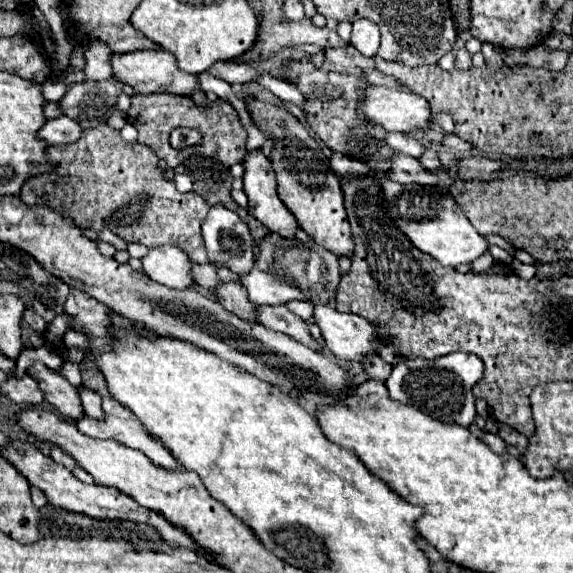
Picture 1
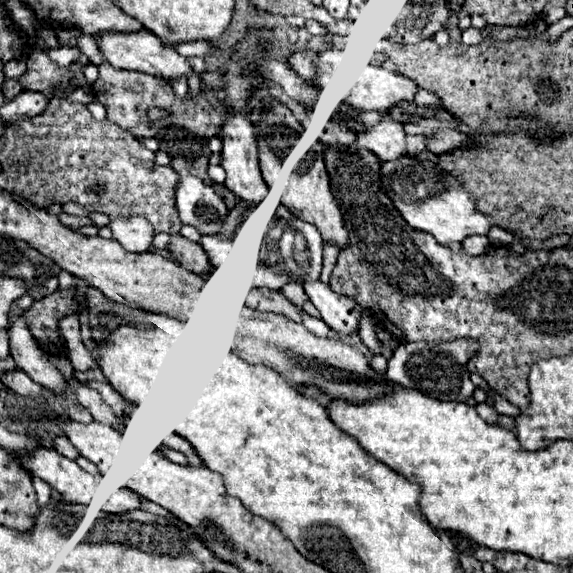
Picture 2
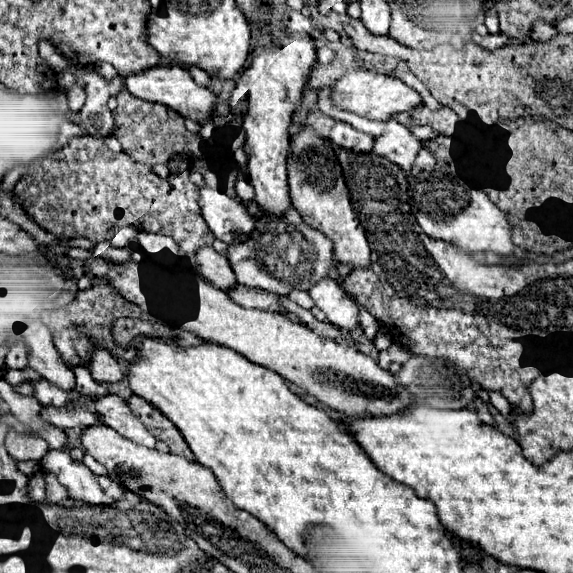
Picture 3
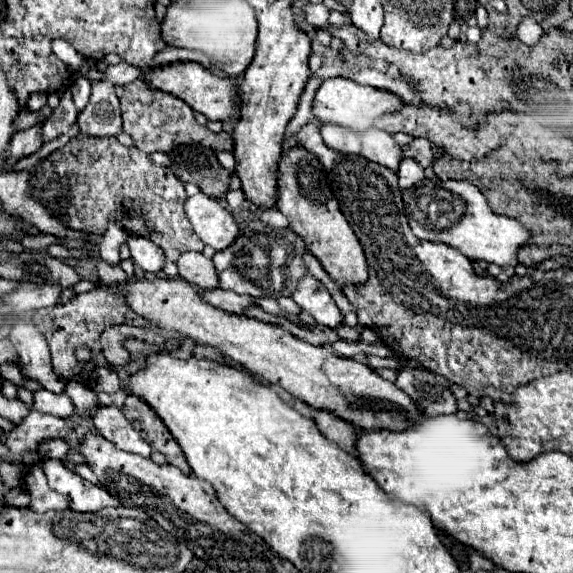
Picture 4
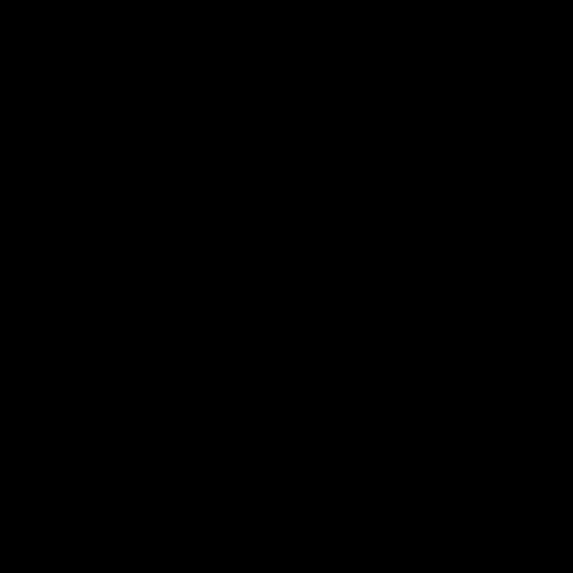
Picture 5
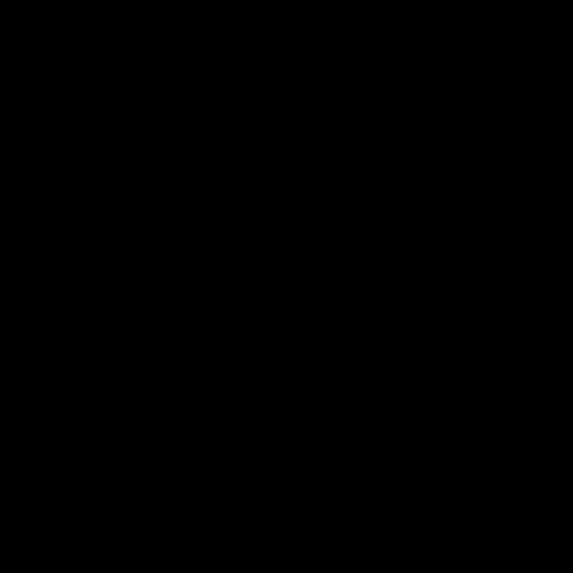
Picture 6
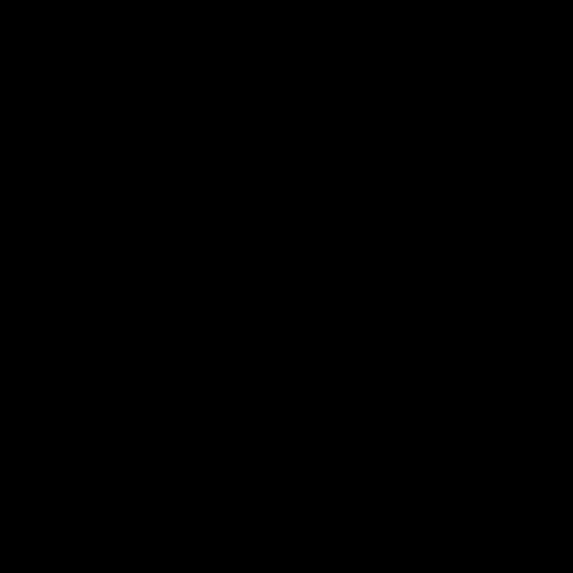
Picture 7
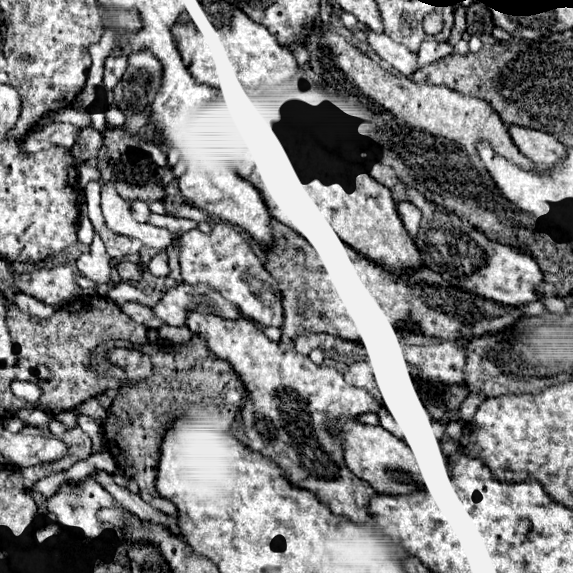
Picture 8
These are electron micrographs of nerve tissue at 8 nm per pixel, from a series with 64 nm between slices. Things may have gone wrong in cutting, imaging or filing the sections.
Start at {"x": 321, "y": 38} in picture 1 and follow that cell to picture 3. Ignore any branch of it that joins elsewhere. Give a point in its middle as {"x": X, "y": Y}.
{"x": 572, "y": 79}

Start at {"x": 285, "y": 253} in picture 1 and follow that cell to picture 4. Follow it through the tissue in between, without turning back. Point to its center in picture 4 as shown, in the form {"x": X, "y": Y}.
{"x": 249, "y": 267}

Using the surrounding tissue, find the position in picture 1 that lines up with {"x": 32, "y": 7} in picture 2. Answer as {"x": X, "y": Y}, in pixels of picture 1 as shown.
{"x": 65, "y": 32}

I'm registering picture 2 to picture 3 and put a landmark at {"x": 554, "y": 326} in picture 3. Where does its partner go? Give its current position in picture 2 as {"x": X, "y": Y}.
{"x": 546, "y": 313}

